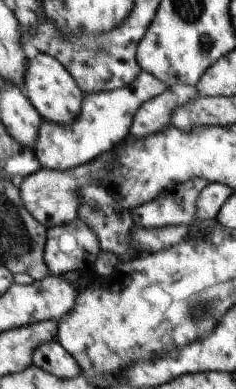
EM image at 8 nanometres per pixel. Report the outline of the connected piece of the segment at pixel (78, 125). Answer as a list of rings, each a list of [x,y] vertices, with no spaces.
[[[141,71],[128,86],[109,91],[84,94],[80,112],[71,123],[60,125],[41,118],[32,148],[42,168],[66,170],[93,161],[99,154],[110,152],[125,139],[138,107],[149,98],[164,92],[167,86],[151,74]]]

